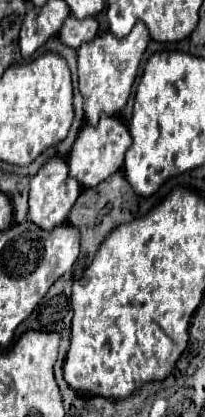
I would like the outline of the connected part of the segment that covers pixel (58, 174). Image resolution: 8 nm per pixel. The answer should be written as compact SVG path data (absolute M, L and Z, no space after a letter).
M50 159L46 165L40 167L40 171L30 179L30 199L28 199L28 219L42 227L44 231L50 231L58 225L64 225L68 219L68 213L78 199L82 187L78 181L74 181L68 175L68 165L62 159Z

